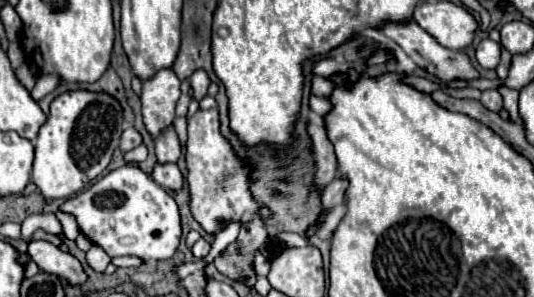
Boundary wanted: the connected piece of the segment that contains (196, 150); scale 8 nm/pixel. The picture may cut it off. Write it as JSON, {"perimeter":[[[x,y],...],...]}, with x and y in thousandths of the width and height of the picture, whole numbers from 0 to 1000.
{"perimeter":[[[408,367],[371,374],[352,407],[352,481],[348,481],[348,556],[352,623],[360,650],[360,724],[390,778],[408,785],[427,744],[464,751],[472,731],[498,731],[502,710],[487,704],[464,643],[464,562],[438,522],[427,475],[412,455]]]}

